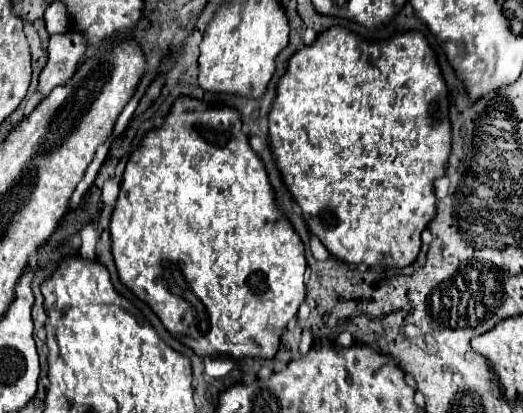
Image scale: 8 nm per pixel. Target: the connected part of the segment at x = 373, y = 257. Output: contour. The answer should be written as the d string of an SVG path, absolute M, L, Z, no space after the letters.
M339 25L323 31L315 43L305 45L299 49L291 59L287 73L279 79L277 85L277 97L273 103L273 109L269 113L269 135L271 135L271 149L277 157L279 171L283 175L285 185L289 187L291 195L299 203L303 217L311 229L313 235L321 239L321 243L329 249L333 257L345 263L365 263L369 267L375 267L383 263L385 267L407 267L415 261L419 249L421 249L421 233L429 227L429 223L435 219L437 213L437 197L435 197L435 179L445 175L445 165L451 155L451 121L449 121L449 89L443 79L441 67L437 63L437 57L427 43L425 35L419 31L407 31L395 35L391 41L379 45L379 51L371 51L375 45L373 41L363 41L357 35L349 33L347 29L341 29Z

